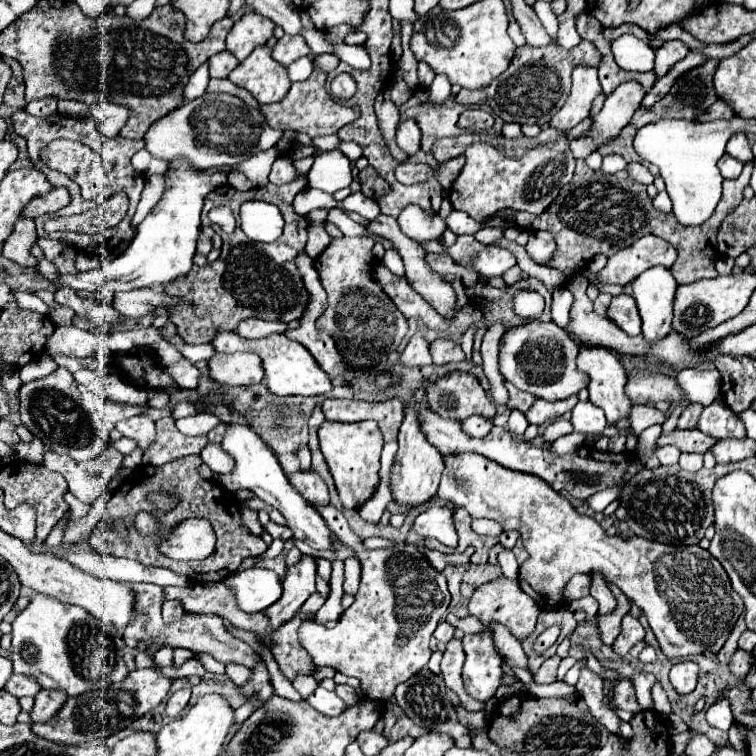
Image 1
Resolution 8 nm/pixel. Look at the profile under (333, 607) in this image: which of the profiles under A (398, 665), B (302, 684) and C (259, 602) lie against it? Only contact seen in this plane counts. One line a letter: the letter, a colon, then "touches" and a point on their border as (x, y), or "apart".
A: touches (316, 622)
B: apart
C: apart

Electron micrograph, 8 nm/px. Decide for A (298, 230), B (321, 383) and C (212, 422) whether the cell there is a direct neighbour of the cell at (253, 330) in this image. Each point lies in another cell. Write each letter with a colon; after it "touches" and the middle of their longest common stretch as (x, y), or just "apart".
A: touches (259, 318)
B: touches (257, 339)
C: apart

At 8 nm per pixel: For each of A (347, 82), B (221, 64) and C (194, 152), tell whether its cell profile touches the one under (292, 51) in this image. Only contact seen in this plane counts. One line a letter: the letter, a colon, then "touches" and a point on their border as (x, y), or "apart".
A: apart
B: apart
C: apart

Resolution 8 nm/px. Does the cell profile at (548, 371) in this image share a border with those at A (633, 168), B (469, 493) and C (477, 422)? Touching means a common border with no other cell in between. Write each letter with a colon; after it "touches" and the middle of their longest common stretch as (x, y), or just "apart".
A: apart
B: apart
C: apart

